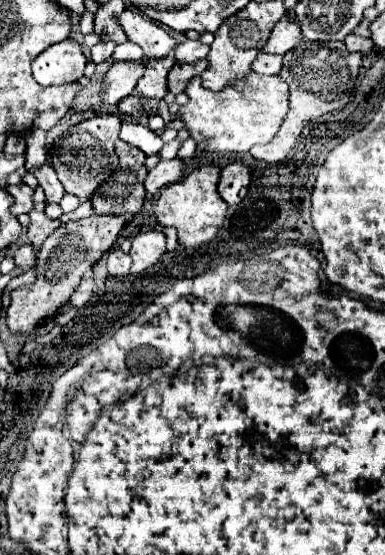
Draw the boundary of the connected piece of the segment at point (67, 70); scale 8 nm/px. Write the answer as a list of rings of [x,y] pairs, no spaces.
[[[66,38],[50,48],[46,48],[32,64],[32,72],[38,84],[42,86],[60,86],[76,82],[84,76],[86,56],[80,44],[72,38]]]

